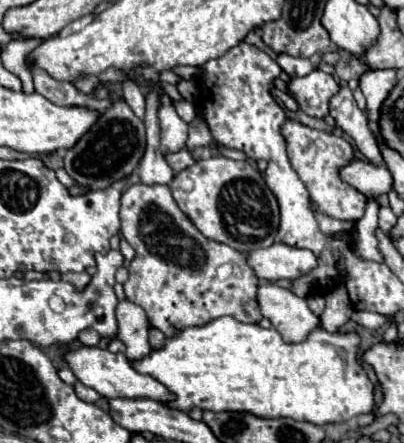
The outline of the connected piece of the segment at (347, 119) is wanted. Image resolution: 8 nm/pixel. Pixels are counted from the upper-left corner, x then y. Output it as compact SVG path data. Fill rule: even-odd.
M342 87L338 95L330 99L330 115L336 119L338 129L348 133L354 141L358 151L376 167L384 165L384 159L380 155L376 137L368 131L366 113L362 113L352 97L352 91L348 87Z

